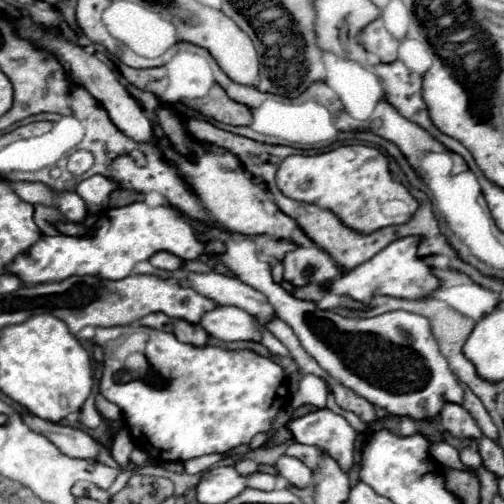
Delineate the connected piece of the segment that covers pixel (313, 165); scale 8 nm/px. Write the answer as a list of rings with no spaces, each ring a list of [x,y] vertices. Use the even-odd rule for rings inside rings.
[[[340,146],[316,156],[288,156],[276,174],[282,194],[298,194],[298,200],[332,210],[346,226],[358,232],[374,232],[384,226],[404,224],[416,212],[418,202],[388,172],[388,160],[370,146]]]

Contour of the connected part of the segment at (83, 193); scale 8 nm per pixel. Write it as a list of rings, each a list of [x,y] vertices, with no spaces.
[[[96,174],[96,176],[82,180],[76,188],[76,194],[86,202],[88,210],[92,214],[102,214],[110,206],[110,194],[118,188],[120,188],[120,184],[114,182],[112,178]]]

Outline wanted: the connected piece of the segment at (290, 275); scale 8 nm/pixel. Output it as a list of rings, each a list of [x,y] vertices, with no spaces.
[[[316,246],[312,248],[296,248],[288,252],[282,260],[284,280],[294,286],[320,284],[330,282],[338,276],[338,268],[330,254],[320,252]]]

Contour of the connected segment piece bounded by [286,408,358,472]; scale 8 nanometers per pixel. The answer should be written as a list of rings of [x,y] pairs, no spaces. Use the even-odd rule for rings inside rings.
[[[320,408],[306,416],[292,418],[286,428],[294,442],[320,448],[326,456],[334,458],[344,472],[350,472],[358,432],[346,422],[344,416],[334,414],[328,408]]]

